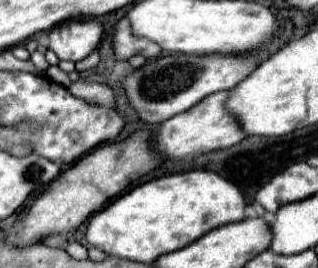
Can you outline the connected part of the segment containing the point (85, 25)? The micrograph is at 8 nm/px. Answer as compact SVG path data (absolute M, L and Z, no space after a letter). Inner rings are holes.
M71 19L49 31L49 49L65 61L81 61L97 49L103 27L95 19Z

